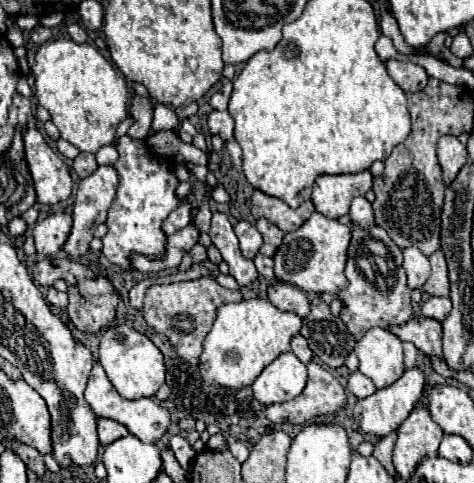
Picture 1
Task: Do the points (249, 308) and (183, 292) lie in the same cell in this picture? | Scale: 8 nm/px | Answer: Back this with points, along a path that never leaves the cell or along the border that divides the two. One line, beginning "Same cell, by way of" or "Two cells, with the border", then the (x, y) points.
Two cells, with the border (198, 365), (204, 350), (204, 339), (212, 330), (218, 307), (225, 304), (225, 302), (240, 302), (243, 299)

